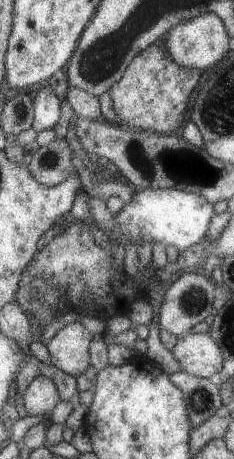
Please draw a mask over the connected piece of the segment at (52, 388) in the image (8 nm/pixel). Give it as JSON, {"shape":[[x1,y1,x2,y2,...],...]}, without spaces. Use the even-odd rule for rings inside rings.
{"shape":[[36,376,31,386,25,390,24,408,29,415,51,414,59,401,59,386,49,376]]}

